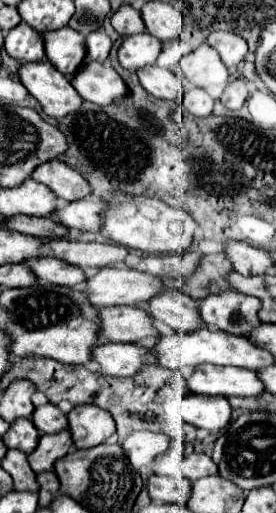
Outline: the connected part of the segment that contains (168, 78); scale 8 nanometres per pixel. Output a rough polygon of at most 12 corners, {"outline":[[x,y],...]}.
{"outline":[[160,66],[138,70],[142,88],[160,100],[180,100],[182,82]]}

